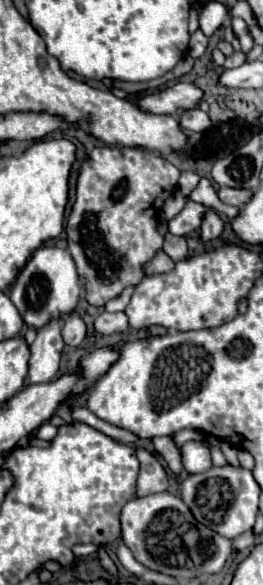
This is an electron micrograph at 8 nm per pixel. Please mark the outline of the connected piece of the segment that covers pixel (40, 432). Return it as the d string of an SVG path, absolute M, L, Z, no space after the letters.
M43 423L43 425L35 431L33 437L35 437L35 439L47 439L47 441L49 441L49 439L53 439L57 433L59 433L59 429L57 429L55 425L51 425L51 423Z

